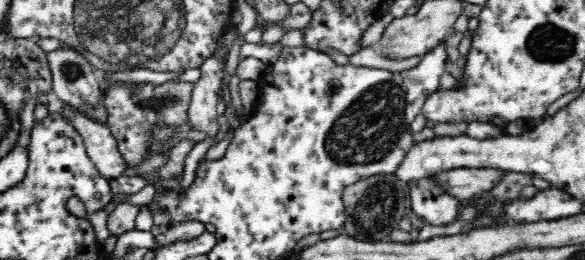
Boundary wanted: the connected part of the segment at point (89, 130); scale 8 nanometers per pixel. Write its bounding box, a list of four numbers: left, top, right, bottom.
[68,106,132,178]

